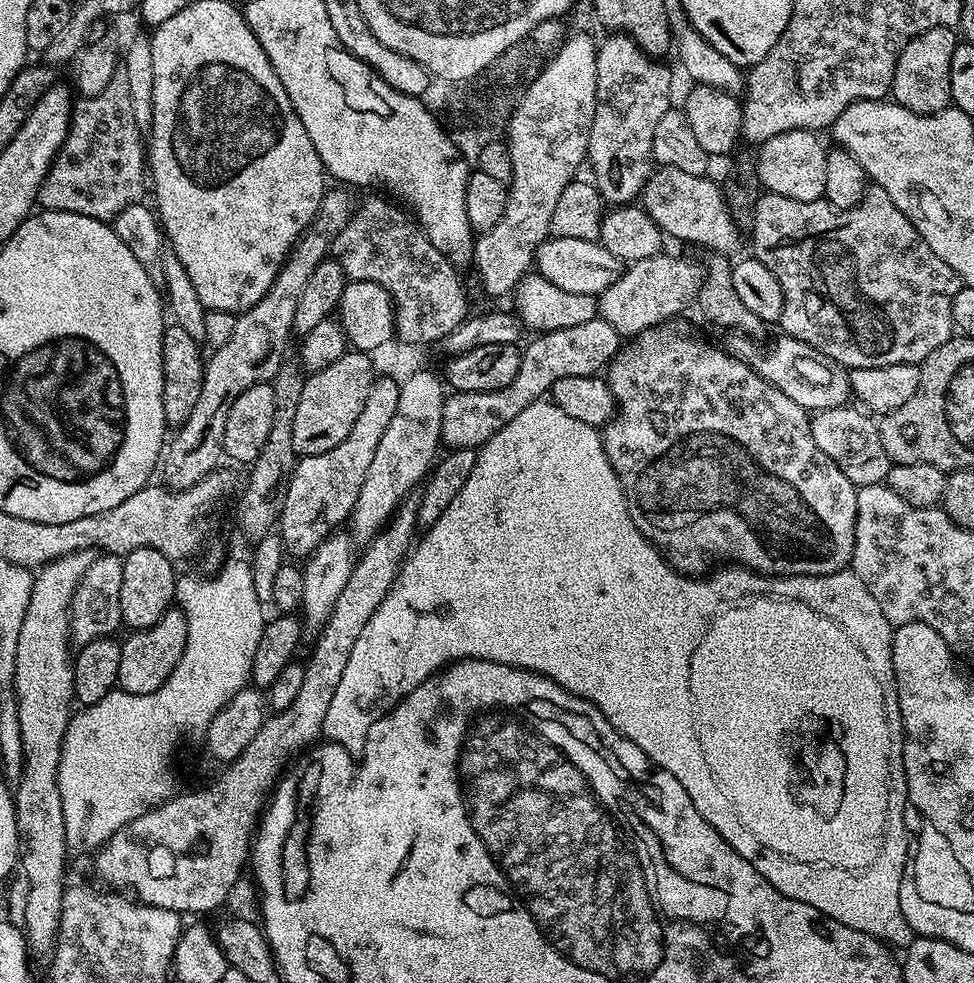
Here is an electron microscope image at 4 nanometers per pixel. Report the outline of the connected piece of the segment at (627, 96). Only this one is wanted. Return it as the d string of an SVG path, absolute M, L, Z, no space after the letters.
M608 34L605 35L605 40L599 41L596 50L596 105L594 106L594 122L590 126L590 142L588 143L588 158L587 163L592 164L592 176L597 190L600 192L600 197L603 198L605 205L608 206L623 206L631 204L643 193L646 182L652 176L654 171L654 161L652 151L654 150L654 129L658 126L658 121L662 119L662 114L666 114L670 107L668 101L668 91L672 88L672 72L659 59L647 56L639 46L623 34Z

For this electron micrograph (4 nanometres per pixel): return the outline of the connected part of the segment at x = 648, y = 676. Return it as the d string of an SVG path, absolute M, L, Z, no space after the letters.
M548 398L535 400L533 404L526 406L522 410L522 414L518 414L518 418L506 422L506 426L502 426L502 430L498 430L485 444L480 445L476 453L476 465L474 470L470 470L470 478L466 478L466 486L462 486L462 490L458 490L458 494L454 494L454 502L450 502L450 506L446 506L446 514L442 514L442 518L427 525L425 532L428 533L424 537L422 537L423 535L419 537L420 545L418 545L418 540L415 547L409 551L404 563L399 565L396 581L393 582L386 598L378 606L378 610L374 610L370 622L366 622L362 634L358 634L358 642L354 642L354 650L350 650L350 658L346 658L346 671L342 674L342 682L338 682L338 690L334 690L334 699L330 701L330 711L326 714L322 733L325 741L333 740L340 747L337 749L348 754L363 753L366 738L370 734L370 726L374 726L374 722L378 722L378 718L385 716L399 700L403 700L418 686L422 686L422 682L430 679L435 672L440 671L441 668L447 668L449 664L458 660L493 660L511 668L526 668L529 672L538 672L541 676L549 676L553 682L568 692L572 692L576 696L583 696L591 704L598 706L598 710L602 710L602 714L610 722L610 726L614 726L617 732L630 738L630 742L634 742L634 746L638 746L638 750L647 754L657 768L674 774L674 778L678 778L678 782L682 782L682 790L686 790L686 794L690 794L690 802L694 802L698 814L702 814L702 818L706 818L706 822L710 822L710 826L714 826L714 830L718 830L718 834L722 834L724 841L738 854L742 854L742 858L746 858L746 862L750 862L750 866L754 866L754 870L758 870L758 874L762 874L762 878L766 878L766 882L770 882L770 886L774 886L779 892L786 894L786 898L794 898L798 902L806 902L806 906L814 906L814 910L818 910L824 916L834 918L834 922L842 922L842 926L850 926L850 930L870 934L875 940L881 940L883 944L887 944L893 949L907 949L914 939L914 933L902 914L900 887L904 877L904 868L908 865L910 855L908 824L904 821L904 808L906 812L909 802L908 779L904 773L904 727L898 706L898 690L892 661L894 626L888 621L886 614L882 614L882 606L878 606L874 594L870 594L870 590L866 590L866 586L862 586L862 578L858 578L856 572L845 570L825 576L763 576L760 572L753 572L750 568L739 566L720 566L711 574L701 576L685 576L684 573L676 571L659 548L646 539L642 530L638 530L638 526L634 526L634 518L630 518L626 494L622 490L622 482L618 482L618 474L614 474L614 466L610 466L606 456L603 435L586 422L578 422L575 418L570 418L570 414L558 410L558 406Z

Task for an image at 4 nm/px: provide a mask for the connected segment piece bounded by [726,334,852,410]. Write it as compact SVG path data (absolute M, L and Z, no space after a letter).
M732 334L729 337L729 340L726 341L728 351L737 356L738 359L744 360L763 380L770 382L778 390L782 390L782 394L786 394L786 398L798 402L798 406L802 406L806 410L819 410L822 408L837 408L849 403L852 396L852 387L848 385L848 372L839 366L833 367L829 361L821 358L802 341L795 340L792 336L780 334L777 335L777 340L769 348L759 348L756 345L759 343L753 337L739 334Z

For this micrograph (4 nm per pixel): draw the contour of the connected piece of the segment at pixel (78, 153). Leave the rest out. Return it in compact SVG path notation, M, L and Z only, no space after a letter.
M116 70L106 88L97 96L85 95L84 104L72 109L72 125L66 142L56 155L52 168L40 187L38 201L41 209L50 212L73 212L86 218L112 221L126 206L139 204L145 199L146 144L134 122L134 106L130 106L130 85L123 70Z

